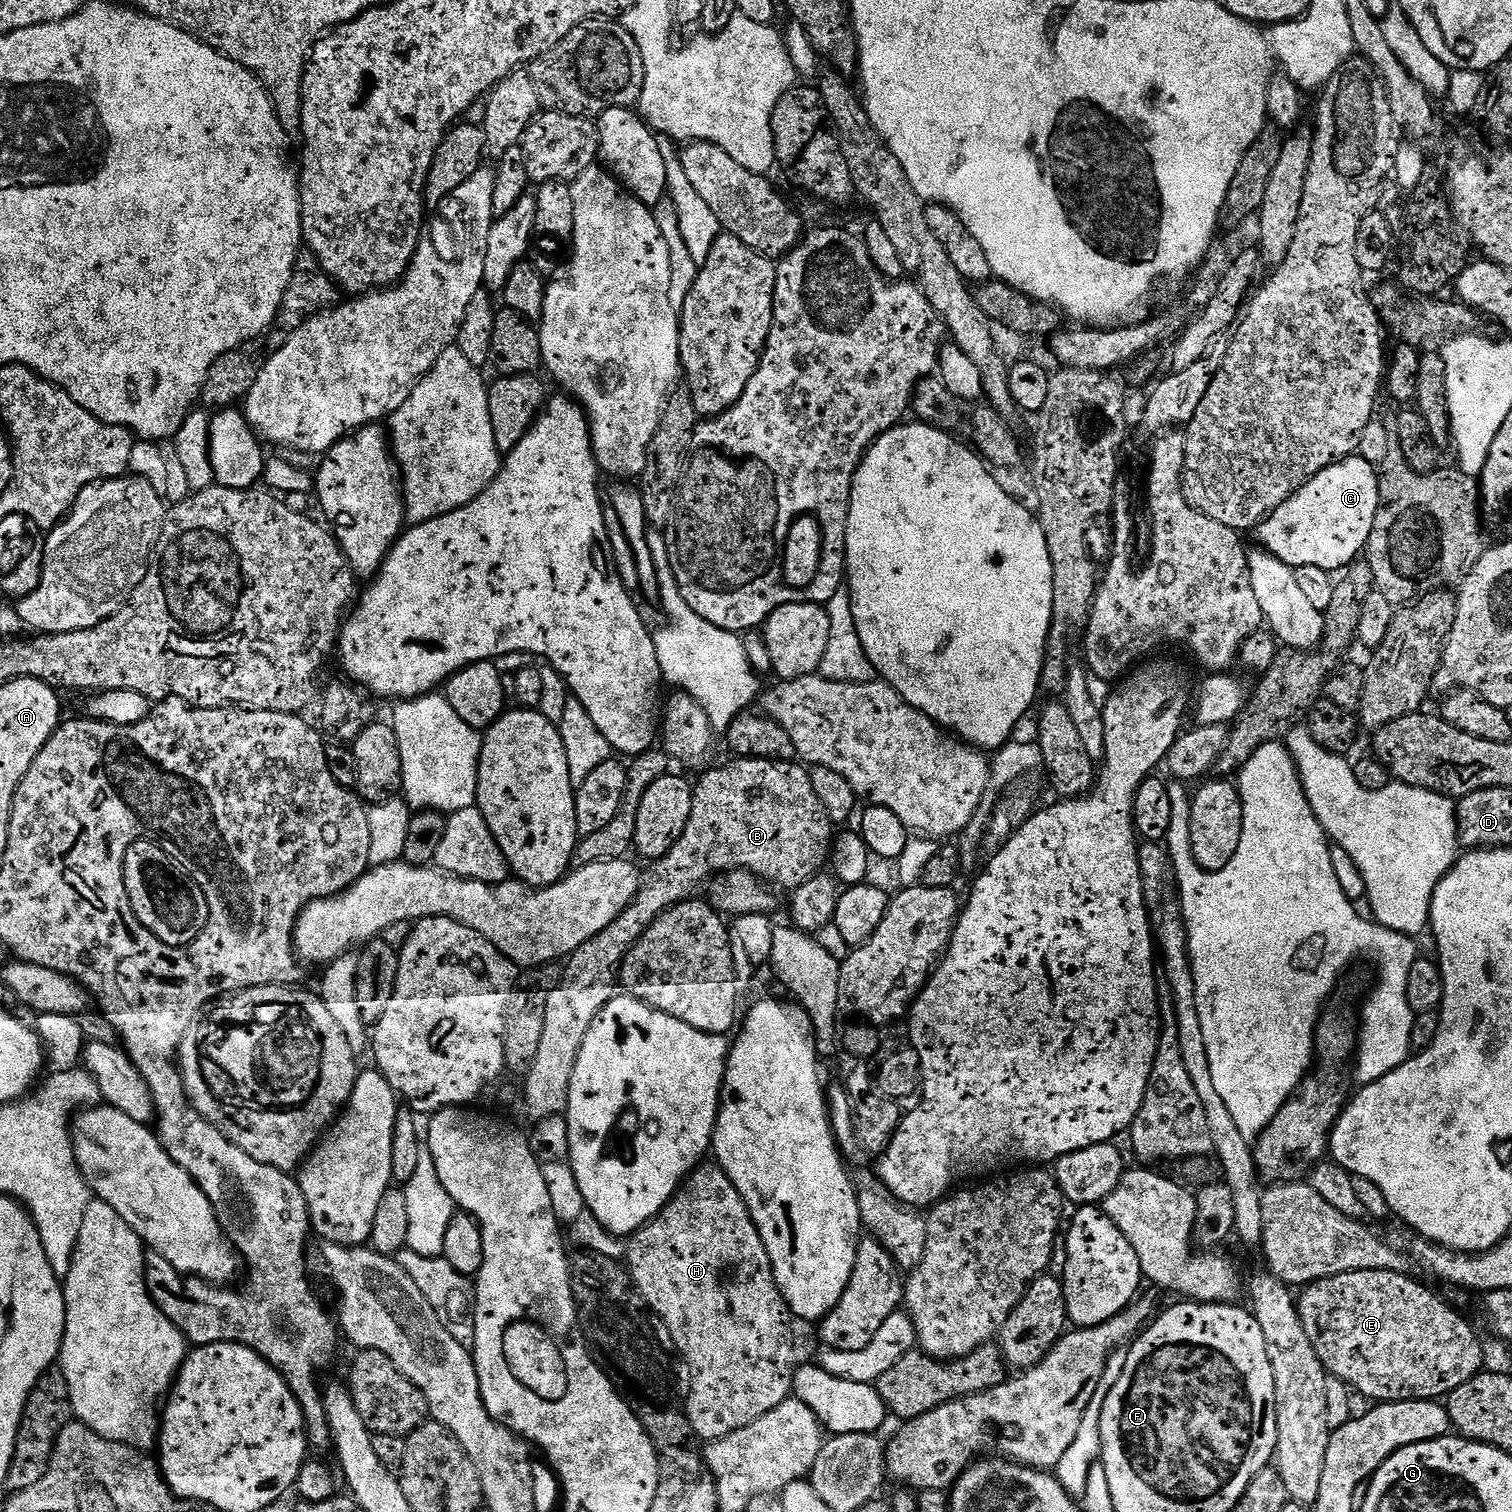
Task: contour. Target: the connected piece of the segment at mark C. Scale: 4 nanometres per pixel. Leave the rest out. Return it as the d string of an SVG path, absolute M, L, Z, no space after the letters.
M1353 454L1314 474L1255 529L1259 547L1290 569L1318 566L1330 574L1347 569L1367 549L1380 505L1380 477L1375 463Z

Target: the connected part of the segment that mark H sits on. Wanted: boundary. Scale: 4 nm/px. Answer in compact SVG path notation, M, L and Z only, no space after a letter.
M708 1163L697 1168L684 1181L680 1191L673 1196L672 1201L664 1207L663 1212L656 1217L651 1226L643 1229L635 1237L634 1243L636 1245L633 1248L631 1245L626 1252L626 1267L643 1303L653 1313L656 1311L660 1315L660 1320L664 1323L665 1330L672 1335L677 1350L684 1355L685 1362L692 1367L692 1393L689 1394L688 1400L686 1396L686 1411L690 1426L696 1431L697 1437L704 1442L721 1440L726 1438L726 1434L734 1434L734 1430L742 1430L742 1426L750 1426L750 1422L758 1422L758 1418L770 1414L770 1410L774 1410L783 1400L789 1399L792 1392L792 1374L798 1364L796 1352L792 1349L792 1332L788 1329L788 1320L790 1321L788 1304L782 1298L776 1285L770 1254L766 1254L766 1246L758 1234L756 1223L752 1220L752 1215L742 1198L742 1194L738 1194L734 1182L730 1182L727 1174L715 1163Z

